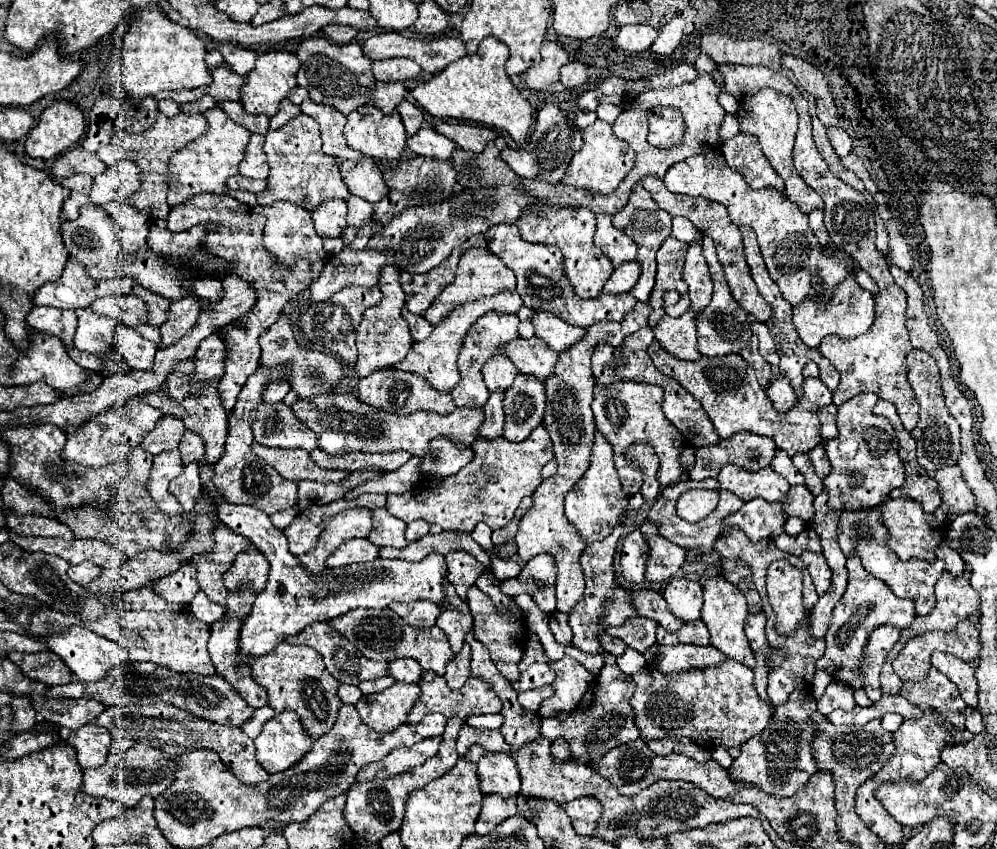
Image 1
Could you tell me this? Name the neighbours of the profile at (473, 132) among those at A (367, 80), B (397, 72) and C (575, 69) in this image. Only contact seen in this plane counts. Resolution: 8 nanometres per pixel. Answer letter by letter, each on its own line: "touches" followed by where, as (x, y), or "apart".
A: apart
B: apart
C: apart

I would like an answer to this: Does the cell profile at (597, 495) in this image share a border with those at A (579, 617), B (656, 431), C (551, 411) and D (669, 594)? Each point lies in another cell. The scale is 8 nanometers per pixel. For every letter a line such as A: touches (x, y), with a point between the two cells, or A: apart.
A: touches (605, 537)
B: touches (613, 461)
C: touches (572, 487)
D: apart

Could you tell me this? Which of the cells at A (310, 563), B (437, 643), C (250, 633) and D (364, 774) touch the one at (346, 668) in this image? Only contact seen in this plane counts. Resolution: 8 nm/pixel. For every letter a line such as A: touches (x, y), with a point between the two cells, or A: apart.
A: apart
B: touches (354, 645)
C: touches (305, 627)
D: apart

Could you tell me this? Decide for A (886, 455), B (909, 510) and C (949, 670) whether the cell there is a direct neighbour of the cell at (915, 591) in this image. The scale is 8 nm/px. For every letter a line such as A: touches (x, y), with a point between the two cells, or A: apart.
A: touches (858, 510)
B: touches (890, 547)
C: apart

